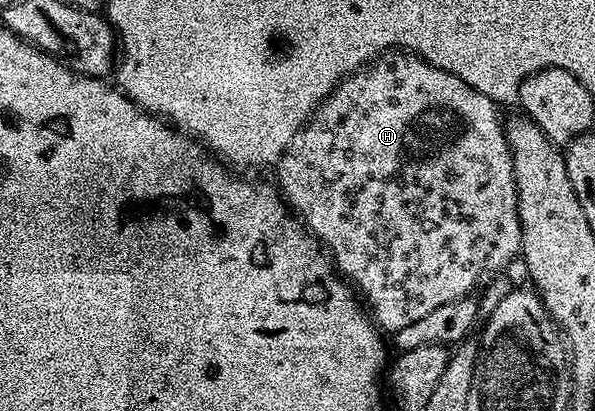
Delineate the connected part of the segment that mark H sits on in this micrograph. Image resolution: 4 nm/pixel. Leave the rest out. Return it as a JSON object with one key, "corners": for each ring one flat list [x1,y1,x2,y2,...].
{"corners":[[393,49,377,55,371,63,365,63,360,70,347,75,312,112,303,131,292,140,279,163,275,164,275,182,285,204,295,212,299,222,323,244,343,278,354,284,381,332,395,333,442,305,467,300,471,296,468,294,483,281,484,275,502,270,512,258,520,255,522,229,518,217,516,182,513,179,512,151,508,148,504,123,496,111,499,111,498,104,493,99,486,97,486,93,478,93,478,89,466,85,466,81,462,81,454,73,446,73,430,65,411,51]]}

